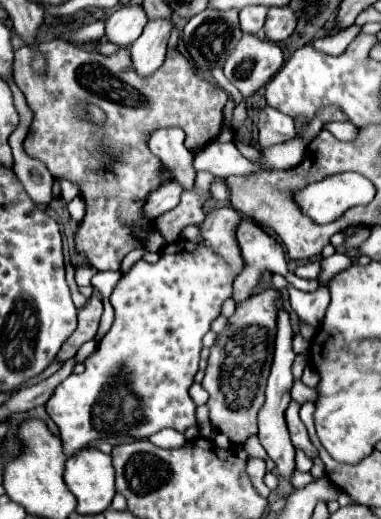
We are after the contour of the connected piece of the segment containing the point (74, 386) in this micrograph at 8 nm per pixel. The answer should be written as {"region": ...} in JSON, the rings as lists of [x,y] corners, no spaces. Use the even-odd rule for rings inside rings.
{"region":[[[222,206],[222,208],[210,208],[206,210],[204,214],[204,222],[198,226],[200,230],[200,236],[202,236],[202,242],[190,242],[190,240],[176,240],[172,244],[166,244],[162,250],[160,250],[160,260],[156,264],[148,264],[144,260],[138,260],[128,274],[124,274],[118,284],[114,286],[112,290],[112,296],[110,296],[110,302],[114,306],[114,324],[112,328],[108,330],[108,334],[98,342],[96,350],[84,360],[84,366],[86,370],[82,374],[70,374],[66,380],[62,380],[58,386],[56,386],[56,392],[52,394],[52,398],[46,402],[46,410],[50,414],[50,418],[56,422],[56,426],[60,428],[60,440],[64,444],[64,450],[66,454],[70,456],[72,452],[84,448],[90,444],[90,440],[98,440],[98,438],[110,438],[110,436],[130,436],[130,438],[136,438],[136,440],[142,440],[142,438],[150,438],[152,434],[156,434],[158,430],[162,428],[172,428],[172,430],[178,430],[178,432],[186,432],[190,426],[196,426],[196,404],[192,402],[192,398],[188,396],[188,388],[192,386],[194,382],[194,376],[198,372],[198,362],[200,362],[200,350],[202,350],[202,338],[204,334],[210,330],[210,324],[220,316],[222,312],[222,304],[224,300],[228,300],[232,296],[232,282],[234,278],[242,272],[244,268],[244,260],[242,260],[242,254],[240,254],[240,246],[238,246],[238,240],[236,240],[236,230],[240,226],[240,222],[244,220],[244,216],[240,212],[236,212],[234,208],[230,206]]]}

